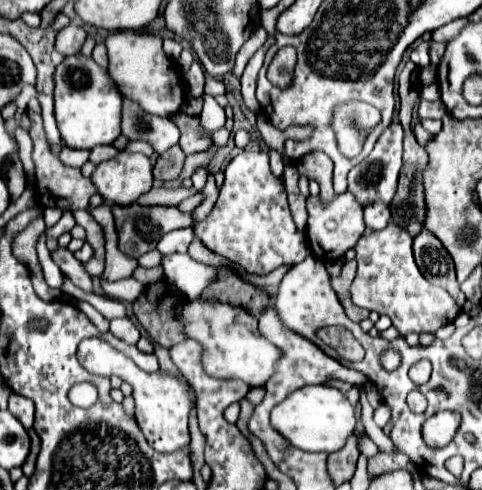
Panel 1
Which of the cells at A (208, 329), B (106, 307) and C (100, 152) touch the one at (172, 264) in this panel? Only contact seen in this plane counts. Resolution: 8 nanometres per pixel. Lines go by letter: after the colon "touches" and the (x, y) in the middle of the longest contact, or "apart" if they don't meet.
A: touches (190, 300)
B: apart
C: apart

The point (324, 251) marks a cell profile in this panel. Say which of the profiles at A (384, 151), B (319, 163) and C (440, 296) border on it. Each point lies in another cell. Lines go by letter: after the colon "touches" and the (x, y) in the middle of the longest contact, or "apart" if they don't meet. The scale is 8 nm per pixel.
A: touches (355, 197)
B: touches (326, 198)
C: touches (358, 239)

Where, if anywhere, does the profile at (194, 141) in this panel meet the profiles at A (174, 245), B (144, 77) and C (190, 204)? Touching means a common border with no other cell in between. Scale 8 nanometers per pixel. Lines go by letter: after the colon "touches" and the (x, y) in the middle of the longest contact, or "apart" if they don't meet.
A: apart
B: touches (175, 113)
C: apart

